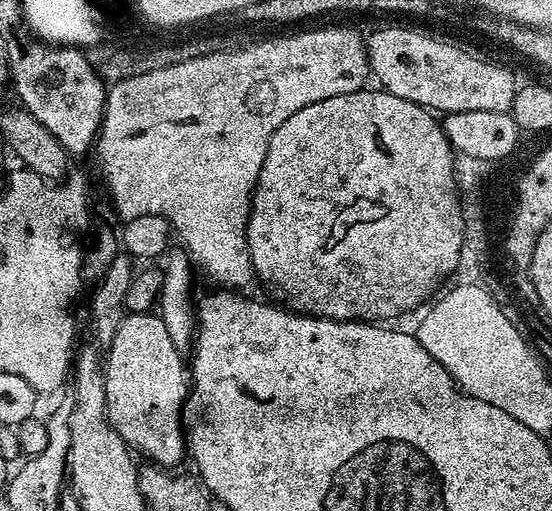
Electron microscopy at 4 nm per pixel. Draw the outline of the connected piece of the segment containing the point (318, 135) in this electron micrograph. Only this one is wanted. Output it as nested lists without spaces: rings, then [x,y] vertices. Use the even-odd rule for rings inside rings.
[[[368,90],[326,97],[314,105],[298,109],[298,113],[282,121],[274,137],[270,137],[270,149],[266,149],[266,161],[256,182],[256,192],[252,194],[252,211],[248,214],[248,248],[255,278],[261,279],[272,290],[273,300],[279,301],[287,310],[295,311],[298,315],[314,315],[317,319],[347,323],[379,324],[381,321],[396,321],[392,319],[414,310],[415,307],[423,308],[441,290],[440,282],[453,274],[465,250],[462,199],[453,175],[454,152],[437,116],[419,107],[414,101],[394,97],[386,90]]]

